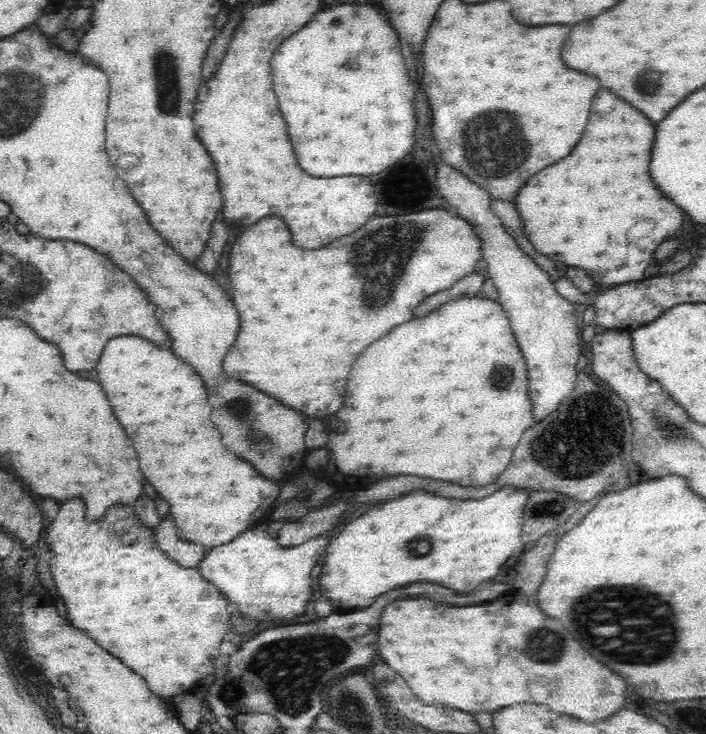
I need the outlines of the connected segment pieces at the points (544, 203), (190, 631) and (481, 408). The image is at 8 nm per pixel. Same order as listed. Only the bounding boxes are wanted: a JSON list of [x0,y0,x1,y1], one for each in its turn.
[[515,90,684,289],[48,498,230,696],[328,298,534,486]]

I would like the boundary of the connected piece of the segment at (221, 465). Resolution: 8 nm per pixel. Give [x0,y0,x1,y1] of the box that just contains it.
[96,336,281,549]

